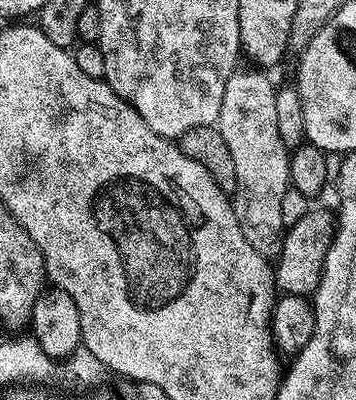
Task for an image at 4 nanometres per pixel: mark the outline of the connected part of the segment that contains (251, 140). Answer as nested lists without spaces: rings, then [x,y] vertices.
[[[242,69],[233,72],[232,78],[226,83],[218,128],[234,159],[234,208],[238,227],[242,227],[246,243],[250,243],[254,251],[261,253],[265,259],[272,259],[279,254],[286,229],[282,223],[282,195],[286,195],[290,188],[290,151],[282,143],[282,135],[278,135],[277,86],[272,85],[266,74],[256,69]]]

